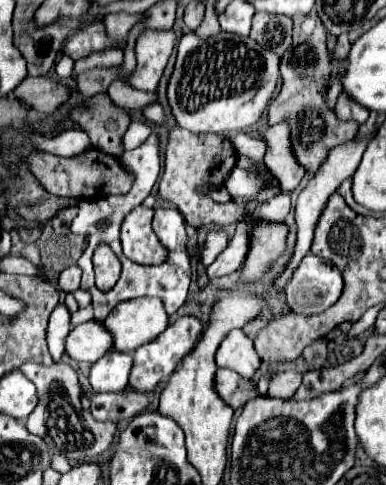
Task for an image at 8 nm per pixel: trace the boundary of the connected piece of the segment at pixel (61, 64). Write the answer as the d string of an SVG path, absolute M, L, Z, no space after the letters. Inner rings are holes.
M62 55L60 61L56 63L56 75L60 79L68 79L74 73L74 59L70 55Z

